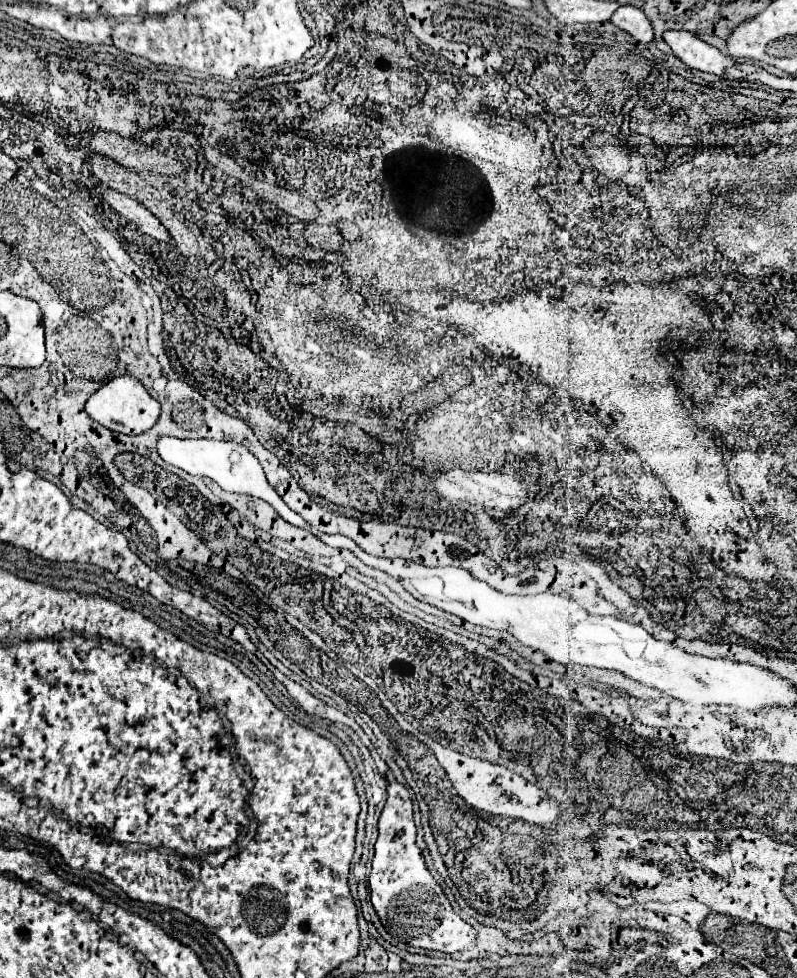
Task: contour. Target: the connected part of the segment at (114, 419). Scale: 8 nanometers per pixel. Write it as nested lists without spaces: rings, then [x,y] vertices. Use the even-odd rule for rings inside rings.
[[[123,375],[123,377],[115,377],[111,381],[107,381],[103,387],[99,387],[85,403],[85,413],[101,423],[103,427],[117,431],[117,433],[125,433],[125,435],[139,435],[147,429],[151,429],[155,425],[155,421],[159,419],[161,407],[159,403],[147,393],[147,389],[143,387],[143,383],[131,375]]]

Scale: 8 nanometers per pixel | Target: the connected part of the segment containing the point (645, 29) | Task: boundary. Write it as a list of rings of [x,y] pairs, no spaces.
[[[623,5],[611,15],[609,21],[615,27],[619,27],[619,29],[627,31],[629,35],[633,35],[639,43],[651,43],[653,41],[653,27],[651,27],[649,19],[645,17],[645,13],[637,7]]]

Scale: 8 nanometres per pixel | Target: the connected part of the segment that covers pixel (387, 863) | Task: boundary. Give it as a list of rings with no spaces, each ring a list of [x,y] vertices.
[[[265,661],[265,663],[273,671],[275,679],[279,679],[287,687],[287,691],[301,703],[301,707],[307,713],[325,717],[325,719],[335,721],[335,723],[349,725],[361,737],[361,741],[369,747],[369,751],[371,751],[371,755],[373,755],[373,759],[375,759],[375,763],[379,767],[379,773],[387,781],[389,797],[387,797],[385,809],[383,809],[383,813],[379,817],[379,839],[375,843],[373,869],[371,869],[371,875],[369,875],[369,881],[367,881],[367,885],[369,885],[369,901],[371,901],[377,917],[381,919],[383,927],[387,929],[387,933],[393,935],[401,943],[407,943],[407,945],[413,945],[413,947],[421,947],[421,949],[427,949],[427,951],[455,953],[455,951],[461,951],[467,945],[471,945],[473,939],[475,939],[475,929],[469,923],[465,923],[451,909],[443,889],[437,885],[437,881],[427,871],[425,861],[421,857],[421,851],[415,845],[415,823],[413,823],[413,809],[411,809],[409,791],[393,777],[393,773],[389,771],[385,761],[377,755],[373,743],[363,733],[363,729],[355,723],[353,717],[341,713],[339,709],[327,707],[321,699],[313,697],[305,687],[301,687],[299,683],[295,683],[287,675],[283,675],[269,661]]]

